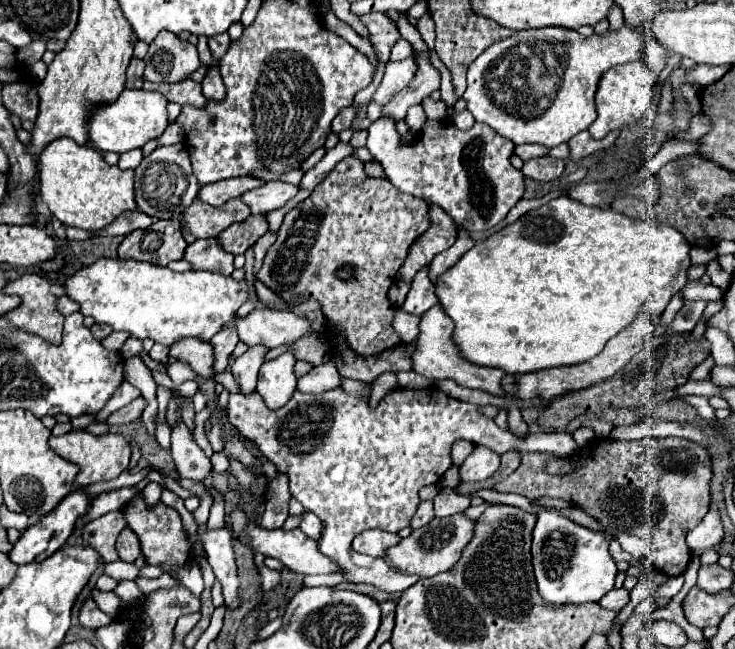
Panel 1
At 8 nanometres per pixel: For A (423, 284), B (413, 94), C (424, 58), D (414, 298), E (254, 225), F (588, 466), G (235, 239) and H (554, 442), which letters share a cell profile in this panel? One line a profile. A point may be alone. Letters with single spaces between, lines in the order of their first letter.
A D
B C
E G
F
H

